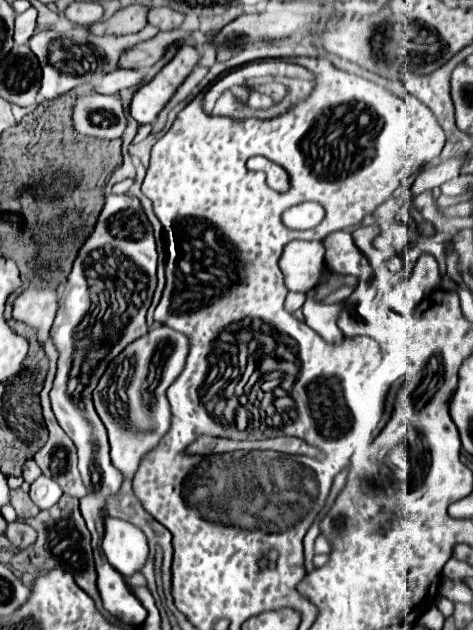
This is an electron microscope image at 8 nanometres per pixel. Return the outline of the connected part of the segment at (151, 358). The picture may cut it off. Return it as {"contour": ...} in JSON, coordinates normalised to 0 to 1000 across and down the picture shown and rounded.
{"contour":[[[321,519],[309,532],[279,541],[245,570],[283,570],[279,579],[279,605],[266,617],[266,640],[258,640],[245,624],[245,583],[241,573],[228,579],[220,595],[211,598],[203,617],[195,621],[199,646],[220,678],[228,681],[233,697],[233,725],[245,744],[262,754],[262,760],[279,763],[304,725],[334,710],[338,697],[359,681],[359,643],[351,633],[351,617],[372,602],[372,595],[389,583],[389,570],[397,563],[397,538],[359,519]]]}

